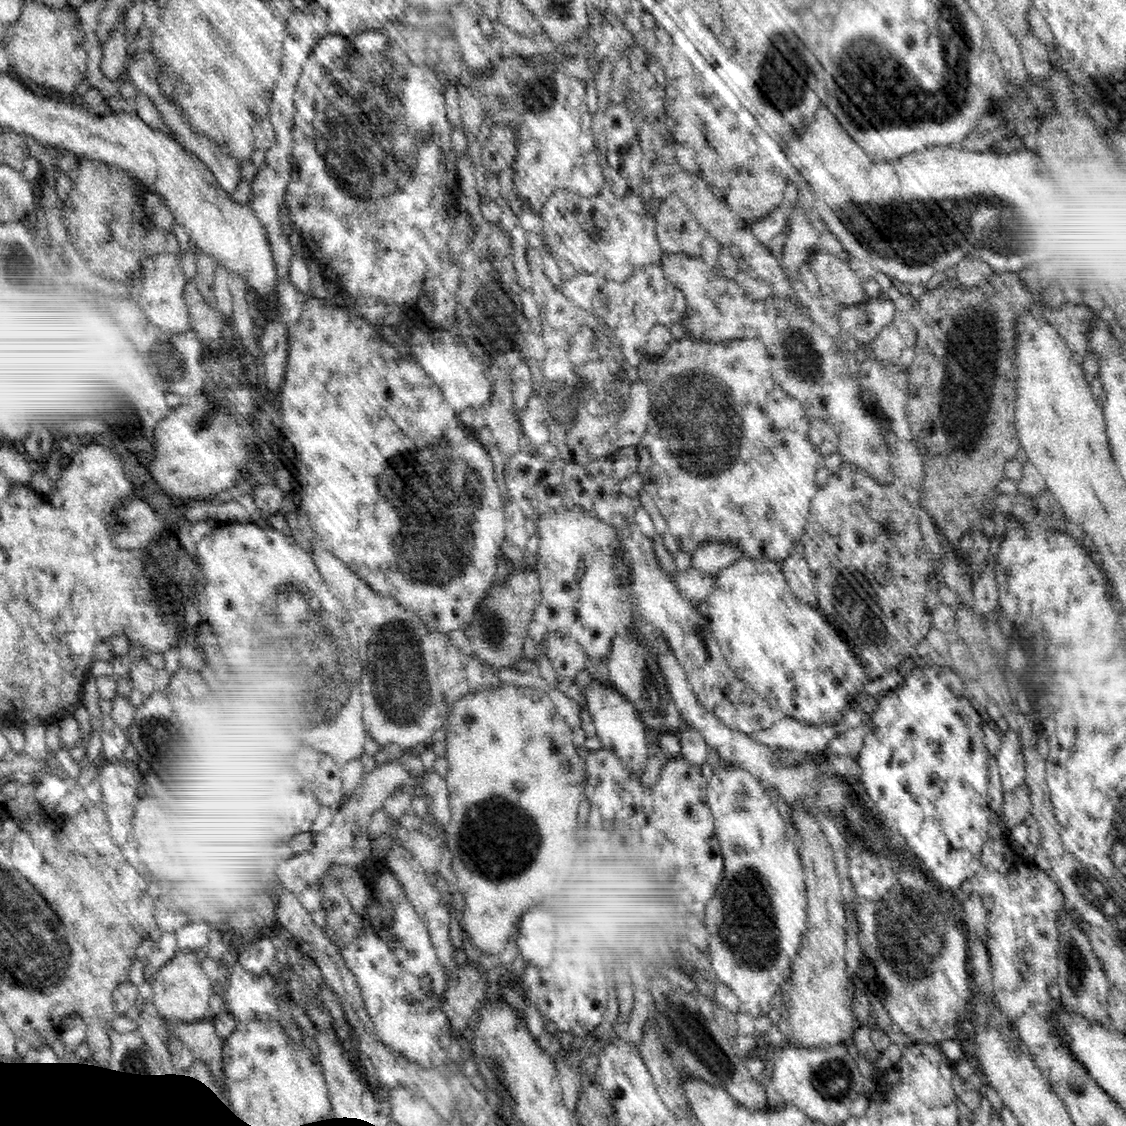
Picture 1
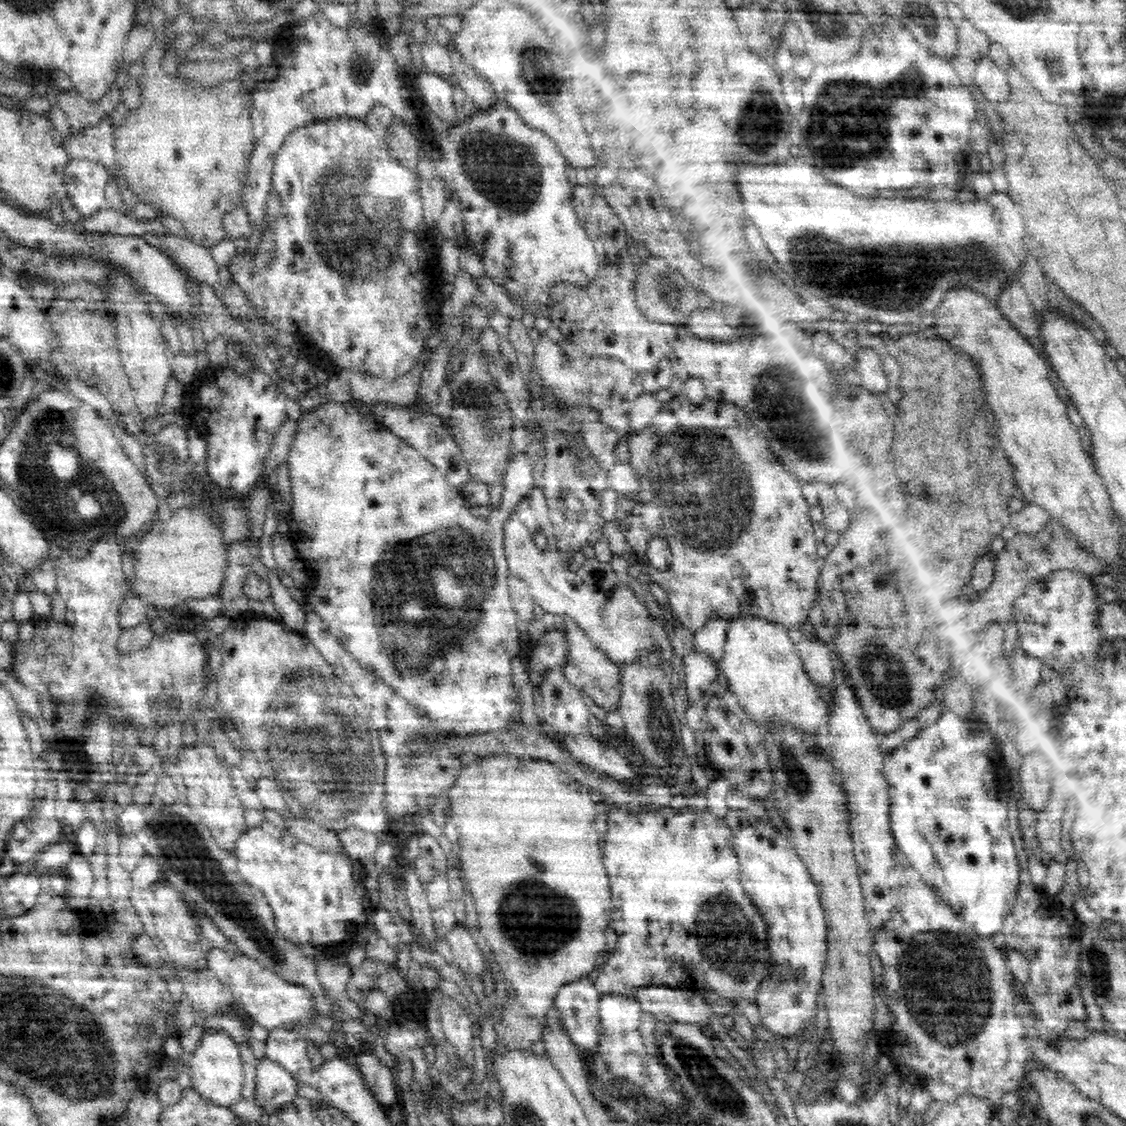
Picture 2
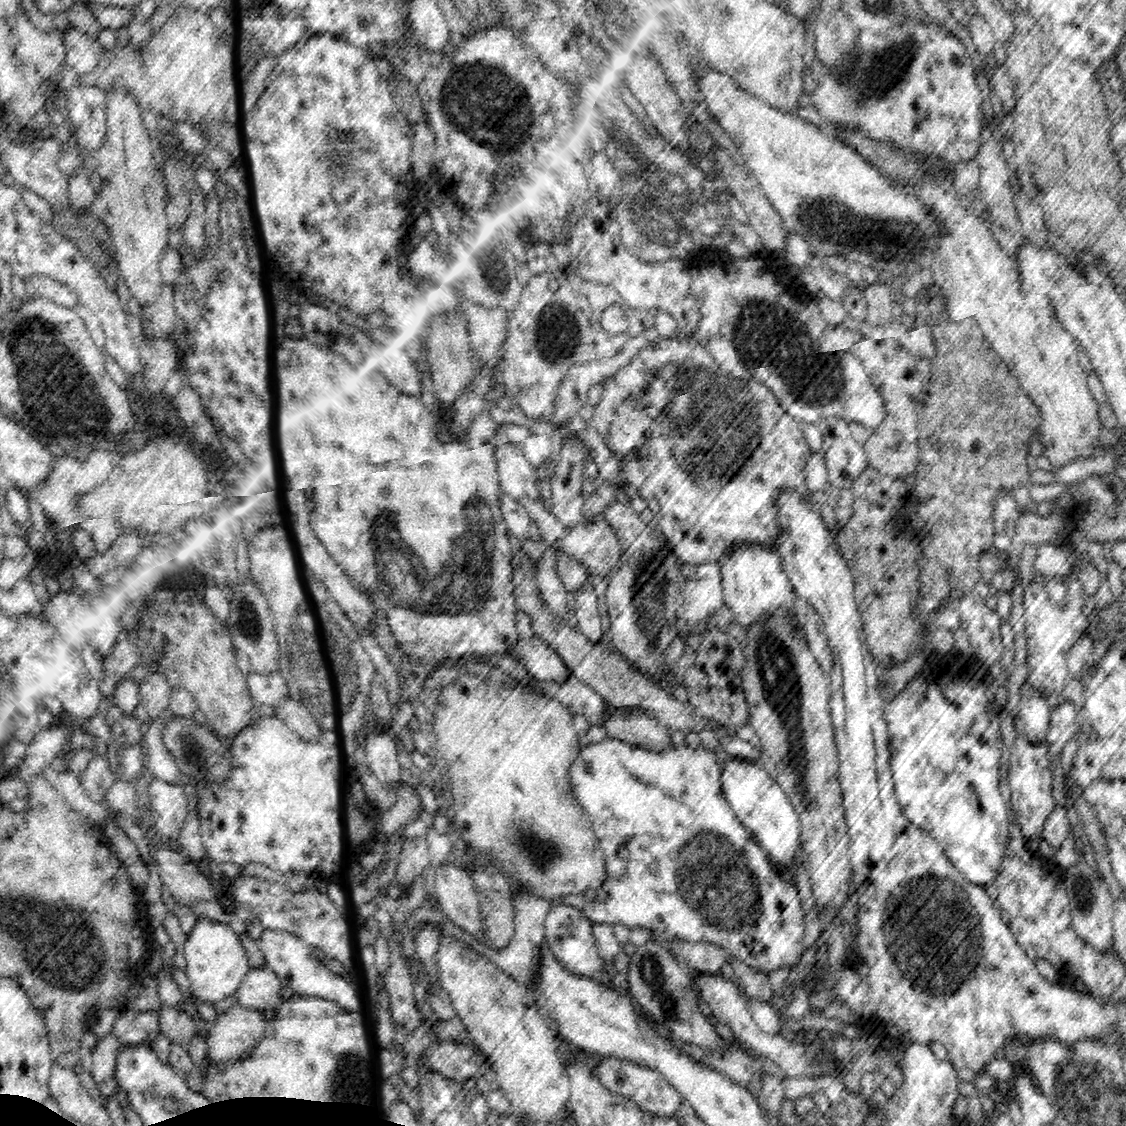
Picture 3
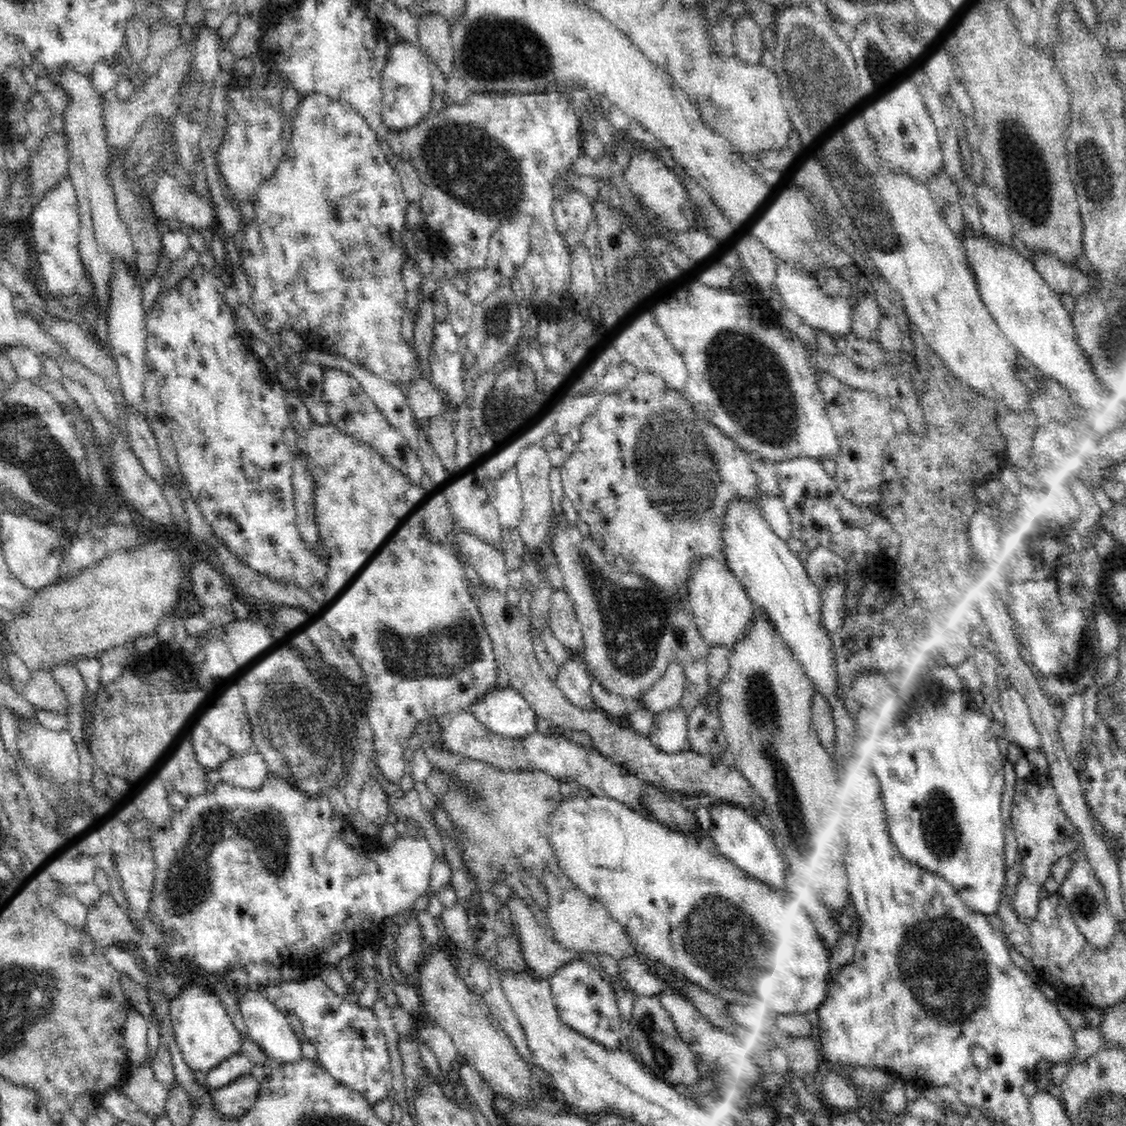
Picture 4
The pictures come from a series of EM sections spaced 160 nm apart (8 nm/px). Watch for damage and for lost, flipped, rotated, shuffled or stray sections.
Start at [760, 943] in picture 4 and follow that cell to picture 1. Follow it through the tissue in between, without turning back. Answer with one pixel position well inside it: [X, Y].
[659, 843]

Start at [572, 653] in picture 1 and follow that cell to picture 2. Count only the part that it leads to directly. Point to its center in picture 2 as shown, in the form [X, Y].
[566, 712]

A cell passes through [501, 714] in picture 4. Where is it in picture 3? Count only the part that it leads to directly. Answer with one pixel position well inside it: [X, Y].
[546, 665]

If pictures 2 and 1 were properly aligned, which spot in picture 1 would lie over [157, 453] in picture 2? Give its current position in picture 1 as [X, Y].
[156, 348]

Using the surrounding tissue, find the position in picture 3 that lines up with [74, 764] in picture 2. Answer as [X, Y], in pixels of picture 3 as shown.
[87, 665]

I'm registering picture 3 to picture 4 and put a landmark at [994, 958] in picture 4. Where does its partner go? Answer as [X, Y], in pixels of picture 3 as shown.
[984, 923]

